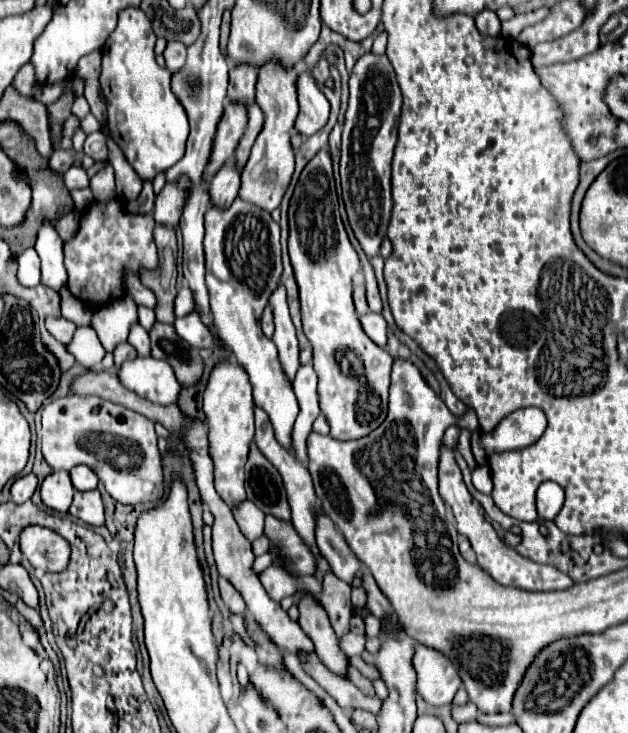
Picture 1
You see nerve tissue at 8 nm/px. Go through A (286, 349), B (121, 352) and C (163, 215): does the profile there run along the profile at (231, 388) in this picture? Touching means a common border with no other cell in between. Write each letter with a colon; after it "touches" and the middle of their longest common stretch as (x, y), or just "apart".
A: apart
B: apart
C: apart

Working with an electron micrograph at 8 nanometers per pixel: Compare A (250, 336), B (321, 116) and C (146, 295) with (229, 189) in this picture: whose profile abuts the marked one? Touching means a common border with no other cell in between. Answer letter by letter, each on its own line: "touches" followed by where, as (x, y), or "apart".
A: touches (225, 208)
B: apart
C: apart

